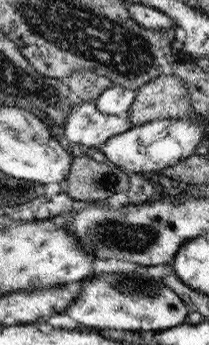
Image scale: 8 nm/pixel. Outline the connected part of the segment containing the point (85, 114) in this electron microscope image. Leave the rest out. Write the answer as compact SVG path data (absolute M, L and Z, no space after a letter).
M74 95L72 98L75 99L74 106L71 108L65 127L61 130L64 131L65 137L78 148L102 146L110 137L125 133L125 131L132 128L132 123L128 117L105 115L96 108L95 103L83 102L75 98Z

